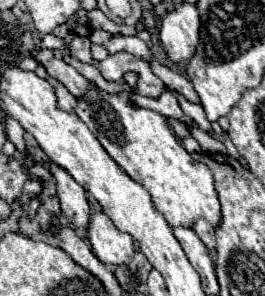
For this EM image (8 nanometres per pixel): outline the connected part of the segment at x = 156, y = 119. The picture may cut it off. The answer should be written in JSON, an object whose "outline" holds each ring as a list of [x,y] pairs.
{"outline":[[[126,72],[122,78],[130,90],[108,94],[100,88],[90,88],[82,98],[78,98],[76,114],[92,130],[98,142],[114,158],[114,162],[136,182],[140,182],[152,196],[154,208],[162,212],[166,222],[174,226],[190,226],[198,218],[206,218],[212,226],[220,222],[220,202],[214,190],[214,178],[206,164],[194,162],[194,158],[184,150],[180,140],[174,136],[166,118],[154,110],[132,106],[130,92],[136,90],[138,74]]]}

